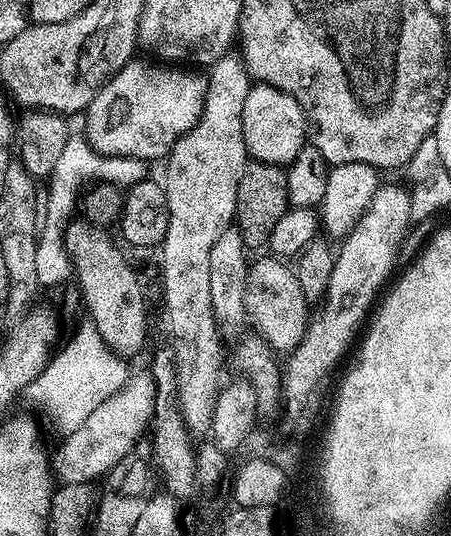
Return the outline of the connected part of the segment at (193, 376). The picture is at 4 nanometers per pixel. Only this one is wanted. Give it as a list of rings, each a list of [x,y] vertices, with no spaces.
[[[226,55],[219,58],[208,70],[207,76],[209,78],[209,86],[207,87],[207,99],[203,103],[203,115],[195,123],[195,127],[191,127],[191,131],[187,131],[173,144],[172,149],[167,154],[167,160],[164,162],[166,165],[163,184],[165,194],[167,195],[169,222],[167,223],[165,242],[159,246],[159,254],[161,253],[161,293],[165,296],[165,329],[169,332],[170,343],[173,344],[171,360],[173,363],[173,374],[175,375],[175,387],[177,388],[177,407],[181,416],[181,422],[185,424],[186,429],[193,435],[197,435],[197,433],[202,433],[202,435],[208,434],[211,427],[211,411],[215,411],[215,399],[219,399],[219,391],[223,384],[223,378],[221,378],[221,333],[217,330],[219,322],[216,315],[213,314],[213,308],[211,307],[211,247],[226,223],[237,212],[237,188],[239,187],[239,179],[243,175],[243,167],[247,160],[245,144],[243,143],[241,112],[243,111],[243,103],[246,101],[251,88],[251,78],[245,70],[244,62],[235,55]]]

